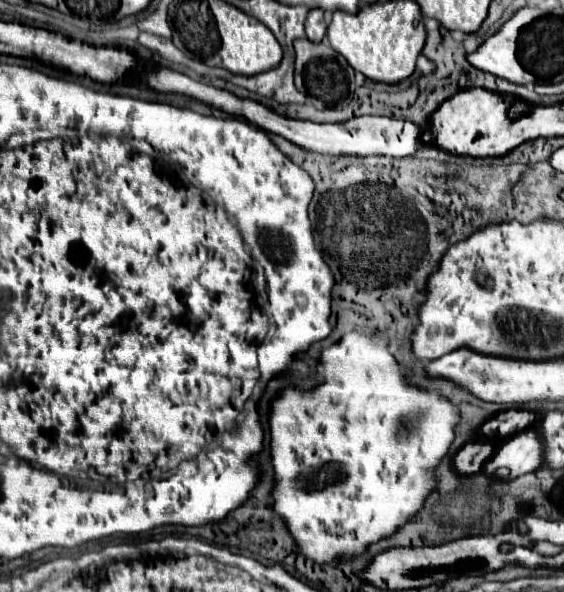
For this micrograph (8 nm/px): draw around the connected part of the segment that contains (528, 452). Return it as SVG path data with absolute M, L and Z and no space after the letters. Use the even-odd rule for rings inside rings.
M528 428L524 430L522 434L516 434L514 438L510 438L506 444L502 444L494 458L490 458L486 464L484 464L484 472L486 474L492 474L492 476L500 476L500 478L518 478L522 474L528 474L528 472L534 472L542 466L542 438L538 438L538 430L534 428Z

